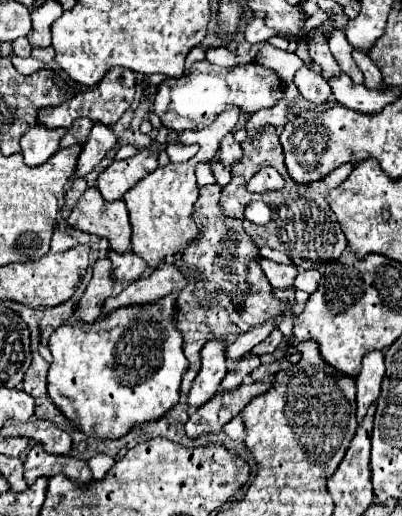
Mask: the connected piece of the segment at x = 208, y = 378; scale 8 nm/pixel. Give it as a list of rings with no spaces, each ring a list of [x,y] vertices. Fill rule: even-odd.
[[[211,339],[201,349],[201,371],[193,381],[193,387],[189,391],[189,405],[203,405],[215,395],[221,387],[221,379],[227,375],[227,355],[225,349],[229,345],[229,339]]]

